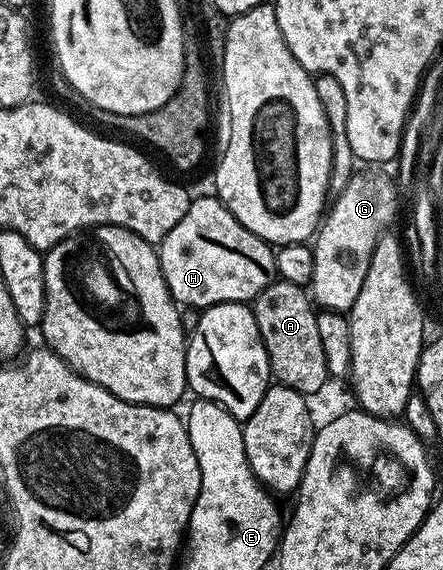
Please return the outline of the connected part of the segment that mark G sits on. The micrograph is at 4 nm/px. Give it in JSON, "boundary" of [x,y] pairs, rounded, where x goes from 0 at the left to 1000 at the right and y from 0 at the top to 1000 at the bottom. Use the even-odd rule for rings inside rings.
{"boundary":[[[813,298],[747,351],[702,428],[700,518],[711,537],[734,546],[792,546],[799,528],[808,528],[808,514],[817,514],[817,493],[849,426],[883,400],[876,396],[894,377],[892,325],[858,302],[865,298]]]}

